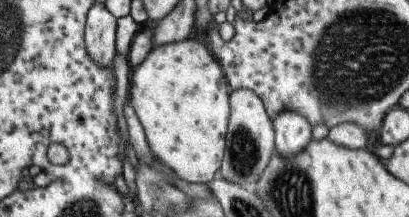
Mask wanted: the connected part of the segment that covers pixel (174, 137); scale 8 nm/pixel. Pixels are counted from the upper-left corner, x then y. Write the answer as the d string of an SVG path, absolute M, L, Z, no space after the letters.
M183 38L153 47L149 51L133 74L129 75L127 101L143 128L153 156L185 182L207 184L215 176L224 154L225 132L230 117L228 92L227 79L215 58L202 44Z

